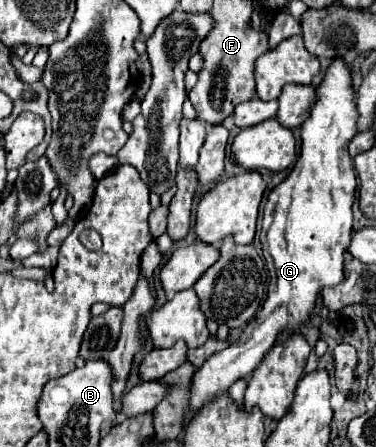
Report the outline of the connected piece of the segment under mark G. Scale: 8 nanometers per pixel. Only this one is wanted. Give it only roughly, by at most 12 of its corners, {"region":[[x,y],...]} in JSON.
{"region":[[329,65],[265,203],[267,299],[193,375],[183,425],[343,281],[351,73]]}

